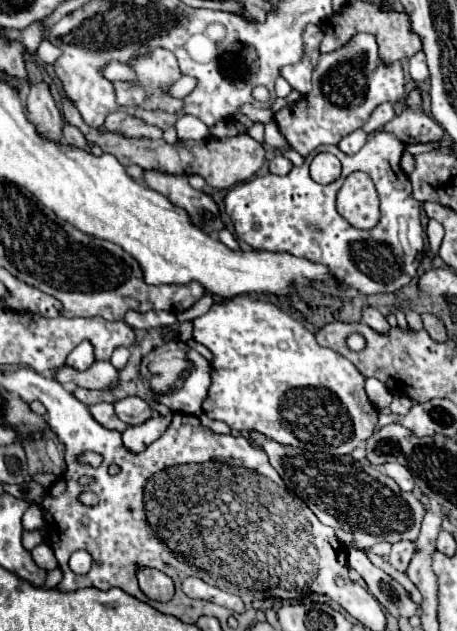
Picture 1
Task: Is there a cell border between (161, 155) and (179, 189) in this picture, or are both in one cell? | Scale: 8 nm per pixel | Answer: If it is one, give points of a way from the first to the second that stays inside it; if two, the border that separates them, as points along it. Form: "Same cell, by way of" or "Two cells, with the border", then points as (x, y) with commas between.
Two cells, with the border (144, 171), (160, 170), (161, 172), (168, 172), (171, 174), (188, 175)

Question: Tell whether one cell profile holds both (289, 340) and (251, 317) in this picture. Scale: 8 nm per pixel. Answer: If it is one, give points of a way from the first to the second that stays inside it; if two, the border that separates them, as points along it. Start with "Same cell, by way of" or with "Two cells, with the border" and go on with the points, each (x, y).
Same cell, by way of (278, 335)

